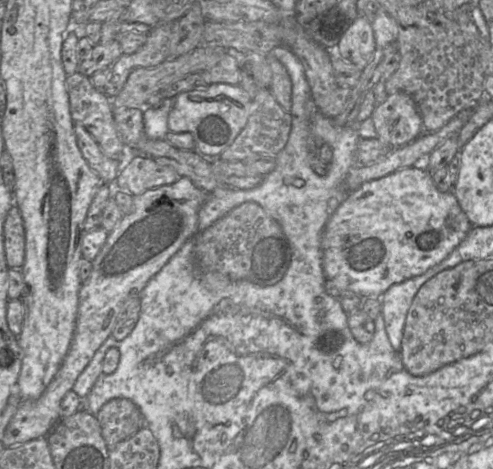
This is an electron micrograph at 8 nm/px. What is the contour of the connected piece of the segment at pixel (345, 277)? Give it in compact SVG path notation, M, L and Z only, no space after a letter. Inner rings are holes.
M422 162L367 181L348 194L329 218L322 235L323 270L326 279L330 279L340 291L353 291L362 299L381 298L393 284L421 275L444 260L471 227L453 191L439 191L432 172Z

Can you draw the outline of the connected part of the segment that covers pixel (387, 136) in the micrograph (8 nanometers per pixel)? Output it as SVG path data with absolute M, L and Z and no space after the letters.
M405 93L388 95L371 114L378 139L391 148L404 146L423 134L423 122L414 99Z

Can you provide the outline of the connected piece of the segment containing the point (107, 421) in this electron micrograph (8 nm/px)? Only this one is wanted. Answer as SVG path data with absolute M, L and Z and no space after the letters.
M114 398L105 403L95 415L108 450L145 426L140 409L124 398Z

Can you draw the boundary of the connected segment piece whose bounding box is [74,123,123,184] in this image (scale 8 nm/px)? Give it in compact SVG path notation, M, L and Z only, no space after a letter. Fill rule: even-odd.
M74 123L74 131L78 147L90 168L104 184L114 184L123 166L122 163L105 156L98 143L82 125Z

